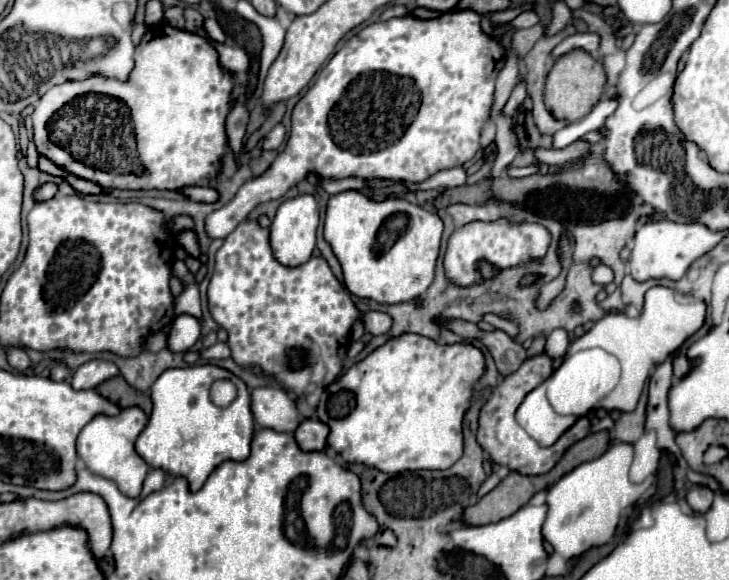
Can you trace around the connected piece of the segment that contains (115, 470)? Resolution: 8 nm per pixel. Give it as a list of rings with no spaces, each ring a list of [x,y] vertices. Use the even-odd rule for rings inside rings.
[[[136,406],[122,410],[118,416],[98,414],[82,428],[76,442],[78,458],[86,464],[86,468],[96,476],[112,480],[120,488],[120,492],[130,498],[136,498],[142,492],[142,482],[150,470],[150,466],[134,450],[134,442],[138,434],[144,430],[146,422],[146,414]]]

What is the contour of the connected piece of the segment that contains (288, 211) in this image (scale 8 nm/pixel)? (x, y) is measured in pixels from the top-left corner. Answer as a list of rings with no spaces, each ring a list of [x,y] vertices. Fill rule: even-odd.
[[[298,194],[298,196],[282,202],[272,220],[272,226],[270,226],[270,244],[272,244],[276,260],[280,260],[282,264],[288,264],[288,266],[304,264],[304,260],[308,260],[312,256],[312,250],[316,246],[318,220],[320,220],[318,204],[312,194]]]

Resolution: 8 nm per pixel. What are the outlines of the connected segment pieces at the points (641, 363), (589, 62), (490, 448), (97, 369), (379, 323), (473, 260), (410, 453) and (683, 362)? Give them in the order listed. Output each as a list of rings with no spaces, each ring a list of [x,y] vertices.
[[[656,286],[646,292],[644,310],[638,318],[630,318],[626,314],[608,314],[602,320],[598,320],[590,332],[586,332],[582,338],[574,340],[574,344],[568,348],[564,357],[576,352],[582,352],[586,348],[602,348],[608,354],[616,356],[620,360],[622,372],[618,386],[606,394],[602,400],[606,410],[622,410],[632,412],[636,408],[638,398],[642,394],[642,386],[646,378],[650,376],[650,370],[660,360],[666,360],[670,354],[674,354],[688,336],[692,336],[706,318],[706,304],[704,300],[690,298],[690,296],[678,296],[674,290]]]
[[[572,50],[554,60],[546,76],[544,104],[556,118],[566,118],[576,122],[592,110],[592,106],[598,102],[600,94],[604,92],[604,86],[606,86],[604,66],[596,58],[592,58],[586,50]]]
[[[538,354],[534,358],[526,358],[522,362],[522,366],[506,376],[494,390],[492,390],[492,396],[486,400],[486,404],[482,406],[480,410],[480,418],[478,418],[478,432],[476,432],[476,438],[478,438],[478,444],[482,446],[484,452],[490,454],[490,458],[498,464],[506,464],[510,470],[516,470],[520,474],[546,474],[550,472],[550,468],[556,464],[556,460],[564,454],[564,450],[568,446],[572,446],[574,442],[582,440],[584,436],[588,436],[590,432],[590,422],[586,416],[578,418],[576,424],[572,428],[568,428],[566,432],[566,442],[556,442],[552,444],[550,448],[542,448],[538,446],[514,420],[514,412],[516,408],[520,406],[520,402],[524,400],[524,396],[540,386],[548,376],[552,374],[552,358],[548,354]]]
[[[90,360],[90,362],[82,364],[74,372],[74,376],[72,376],[72,388],[76,388],[76,390],[96,388],[98,384],[102,384],[108,378],[114,378],[116,374],[118,374],[118,366],[114,362]]]
[[[366,312],[362,316],[362,320],[364,320],[366,330],[370,334],[374,334],[374,336],[386,334],[390,330],[390,326],[392,326],[392,318],[388,314],[384,314],[384,312]]]
[[[498,218],[494,222],[468,222],[462,228],[456,228],[448,238],[446,254],[444,254],[444,272],[448,280],[456,286],[474,286],[482,284],[484,278],[478,270],[478,262],[486,260],[498,268],[514,268],[528,262],[540,262],[546,256],[550,246],[550,232],[546,226],[536,222],[516,222],[510,218]]]
[[[402,334],[350,366],[330,384],[318,404],[318,418],[330,426],[328,446],[348,464],[364,464],[386,474],[404,470],[444,470],[462,456],[462,416],[470,408],[472,390],[484,372],[484,356],[472,344],[440,346],[418,334]]]
[[[676,356],[676,358],[672,360],[672,366],[674,366],[674,380],[680,380],[680,378],[686,376],[688,370],[690,370],[690,362],[688,362],[686,356]]]

